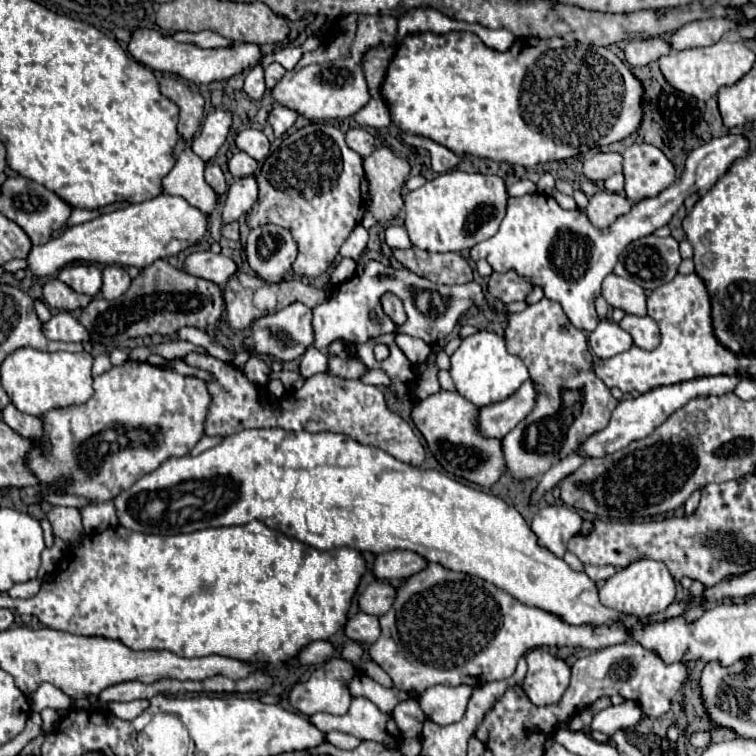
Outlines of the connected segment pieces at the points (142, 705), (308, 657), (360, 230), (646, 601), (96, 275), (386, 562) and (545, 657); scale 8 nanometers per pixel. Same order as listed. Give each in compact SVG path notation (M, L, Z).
M133 700L133 702L113 702L113 704L109 704L109 710L121 720L135 720L147 708L149 708L149 700Z
M319 640L319 642L311 642L309 646L305 646L301 654L297 656L297 662L299 664L319 664L327 660L331 654L333 654L333 644Z
M359 224L359 226L349 234L349 238L345 240L345 244L341 246L341 256L343 256L343 258L351 258L351 260L359 260L361 252L363 252L365 246L367 246L367 240L369 240L367 230Z
M643 558L629 564L627 568L617 570L611 578L607 578L603 588L599 590L599 598L607 608L615 608L619 612L645 618L651 614L665 612L667 606L675 602L675 580L663 562Z
M69 264L59 272L59 280L87 296L97 296L103 286L101 270L95 264Z
M395 550L395 552L379 554L375 558L375 562L373 562L373 574L381 582L395 582L395 580L409 578L411 574L419 572L425 564L427 562L419 554L415 554L415 552Z
M539 648L527 652L527 654L525 654L525 660L527 660L527 666L529 666L527 676L525 676L525 680L523 680L523 690L525 690L527 698L529 698L535 706L557 704L557 702L561 700L561 696L565 694L567 686L569 686L571 666L569 666L565 660L561 660L561 658L553 656L553 654L549 654L549 652L543 652L543 650L539 650Z

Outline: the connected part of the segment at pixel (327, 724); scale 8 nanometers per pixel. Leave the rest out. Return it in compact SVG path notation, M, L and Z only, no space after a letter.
M353 698L347 714L313 714L309 718L321 732L345 732L359 740L375 740L385 746L395 748L399 744L399 730L389 714L379 712L379 708L367 698Z

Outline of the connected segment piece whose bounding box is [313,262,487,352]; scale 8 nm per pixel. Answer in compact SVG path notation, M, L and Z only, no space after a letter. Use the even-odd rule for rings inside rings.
M369 262L361 272L333 288L333 294L327 302L313 308L315 318L315 348L327 352L329 344L335 340L345 342L367 342L383 332L405 332L413 338L423 338L427 344L443 340L453 332L459 318L469 312L469 308L485 308L487 296L481 284L467 282L461 286L441 286L433 284L427 278L421 278L405 268L391 268L381 262ZM385 292L393 292L405 304L407 322L403 326L389 326L389 316L383 312L379 298Z

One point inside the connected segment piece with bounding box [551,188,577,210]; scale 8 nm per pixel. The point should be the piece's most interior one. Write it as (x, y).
(566, 202)

